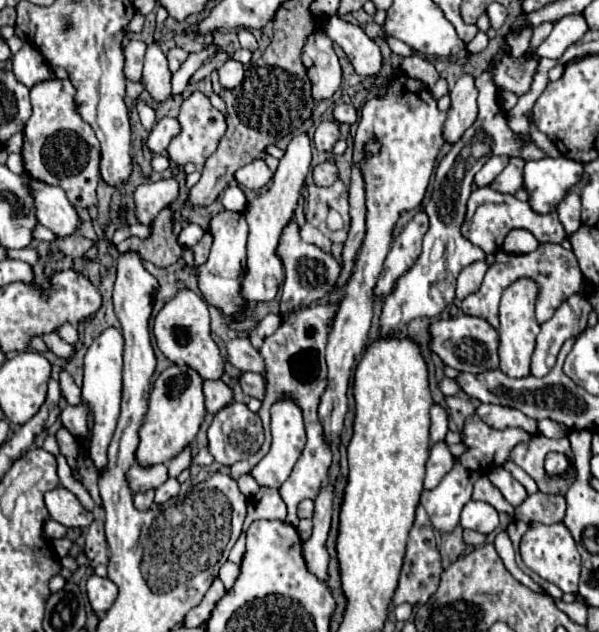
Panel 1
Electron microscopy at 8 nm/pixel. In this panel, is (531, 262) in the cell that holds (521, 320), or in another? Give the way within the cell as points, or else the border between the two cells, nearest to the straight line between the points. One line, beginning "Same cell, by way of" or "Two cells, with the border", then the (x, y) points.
Two cells, with the border (507, 289), (514, 281), (523, 278), (532, 279), (534, 283), (538, 284), (539, 291), (535, 304), (535, 317), (540, 325)

